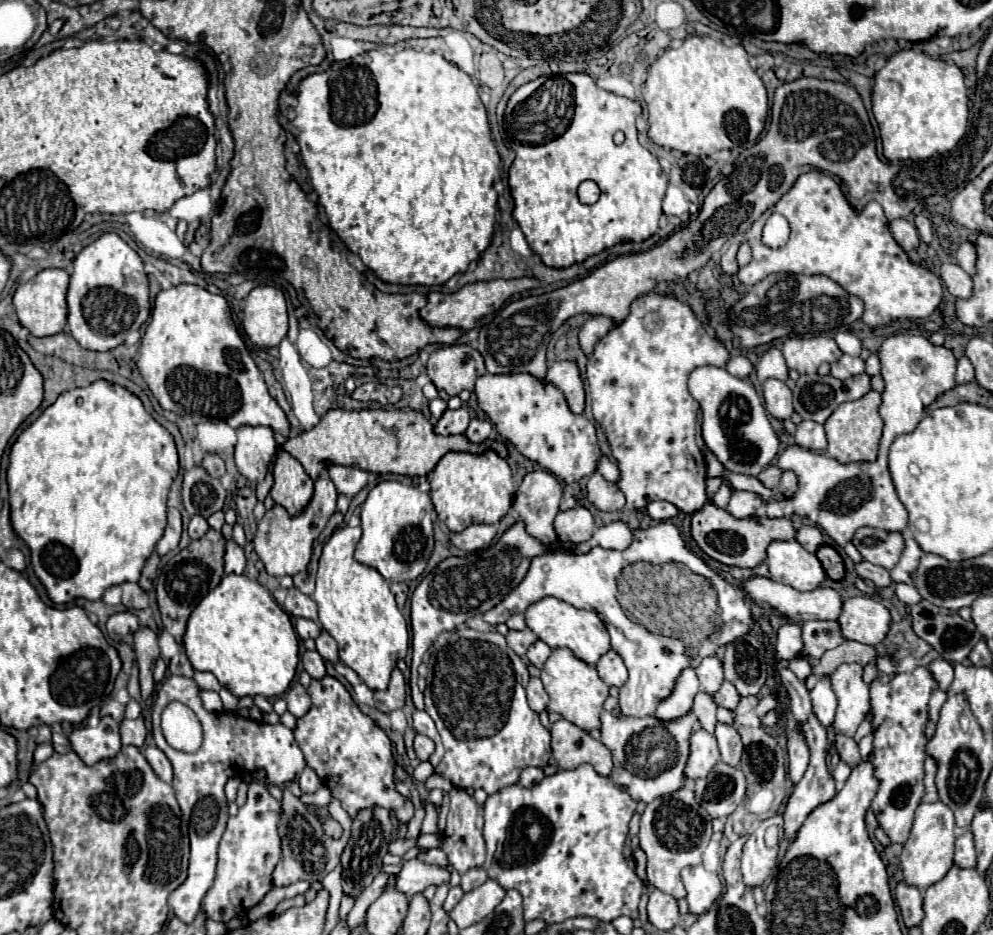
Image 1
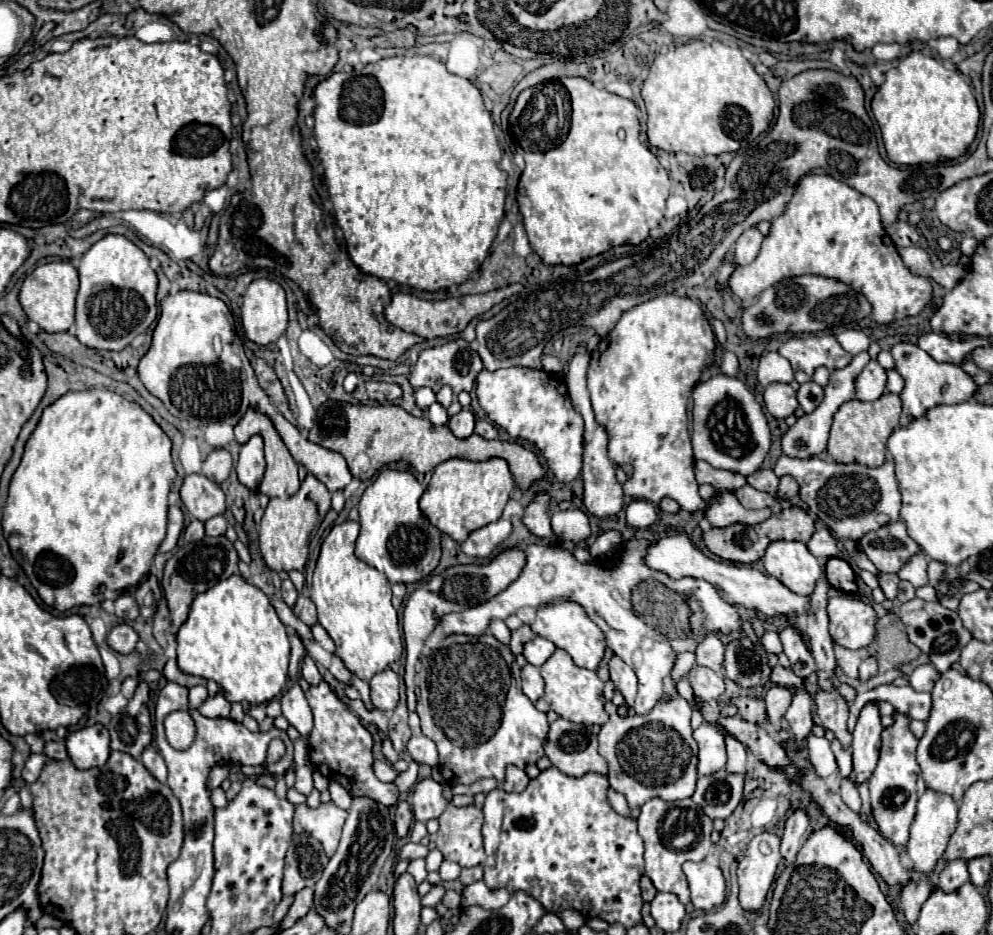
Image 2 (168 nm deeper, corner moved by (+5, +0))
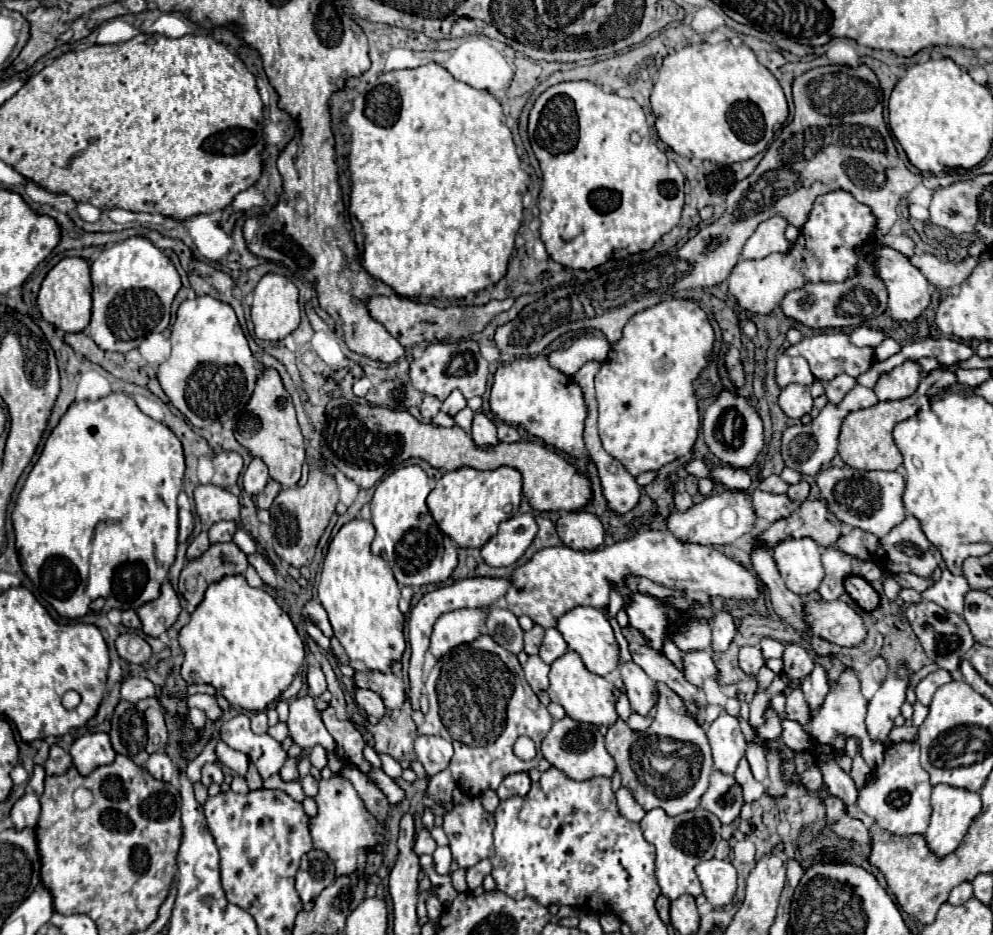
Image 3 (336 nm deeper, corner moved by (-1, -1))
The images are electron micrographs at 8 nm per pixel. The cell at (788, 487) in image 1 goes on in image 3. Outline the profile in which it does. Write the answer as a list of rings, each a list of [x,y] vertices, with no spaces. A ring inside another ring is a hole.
[[[801,480],[799,484],[793,484],[793,486],[789,486],[789,490],[787,490],[787,496],[789,496],[793,502],[801,504],[801,502],[805,502],[805,500],[807,500],[807,496],[809,496],[809,490],[811,490],[811,486],[809,486],[805,480]]]

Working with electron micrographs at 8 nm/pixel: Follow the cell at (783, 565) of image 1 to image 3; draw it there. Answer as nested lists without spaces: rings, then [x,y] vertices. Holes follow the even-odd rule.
[[[787,538],[773,548],[773,556],[791,592],[807,596],[819,588],[823,580],[821,550],[811,538]]]

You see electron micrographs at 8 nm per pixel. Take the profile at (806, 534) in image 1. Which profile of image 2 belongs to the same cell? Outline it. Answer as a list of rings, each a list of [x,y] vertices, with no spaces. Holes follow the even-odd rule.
[[[827,529],[815,531],[813,537],[807,541],[807,547],[809,547],[809,553],[815,555],[821,565],[825,565],[825,561],[831,557],[839,557],[839,549],[835,545],[835,539]]]

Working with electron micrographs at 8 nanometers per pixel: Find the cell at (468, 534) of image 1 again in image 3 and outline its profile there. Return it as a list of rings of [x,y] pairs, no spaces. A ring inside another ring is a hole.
[[[515,514],[499,526],[497,536],[493,536],[483,548],[481,556],[489,566],[511,566],[525,550],[531,546],[537,534],[537,522],[533,514]]]

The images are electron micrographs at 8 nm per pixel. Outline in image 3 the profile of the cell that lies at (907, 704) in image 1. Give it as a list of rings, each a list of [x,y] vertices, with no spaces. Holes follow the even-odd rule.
[[[899,742],[887,746],[883,766],[877,768],[877,774],[871,774],[871,780],[859,792],[859,800],[855,804],[891,834],[925,834],[931,818],[931,790],[933,786],[929,776],[919,764],[919,744]]]

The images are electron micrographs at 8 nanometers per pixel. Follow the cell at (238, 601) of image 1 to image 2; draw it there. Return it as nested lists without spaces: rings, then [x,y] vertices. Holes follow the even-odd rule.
[[[231,575],[193,599],[189,617],[177,631],[177,663],[181,671],[213,679],[217,685],[221,685],[221,693],[227,701],[247,701],[251,705],[259,705],[279,695],[287,683],[289,637],[285,625],[275,613],[275,607],[269,603],[269,597],[255,585],[247,583],[241,575]]]

